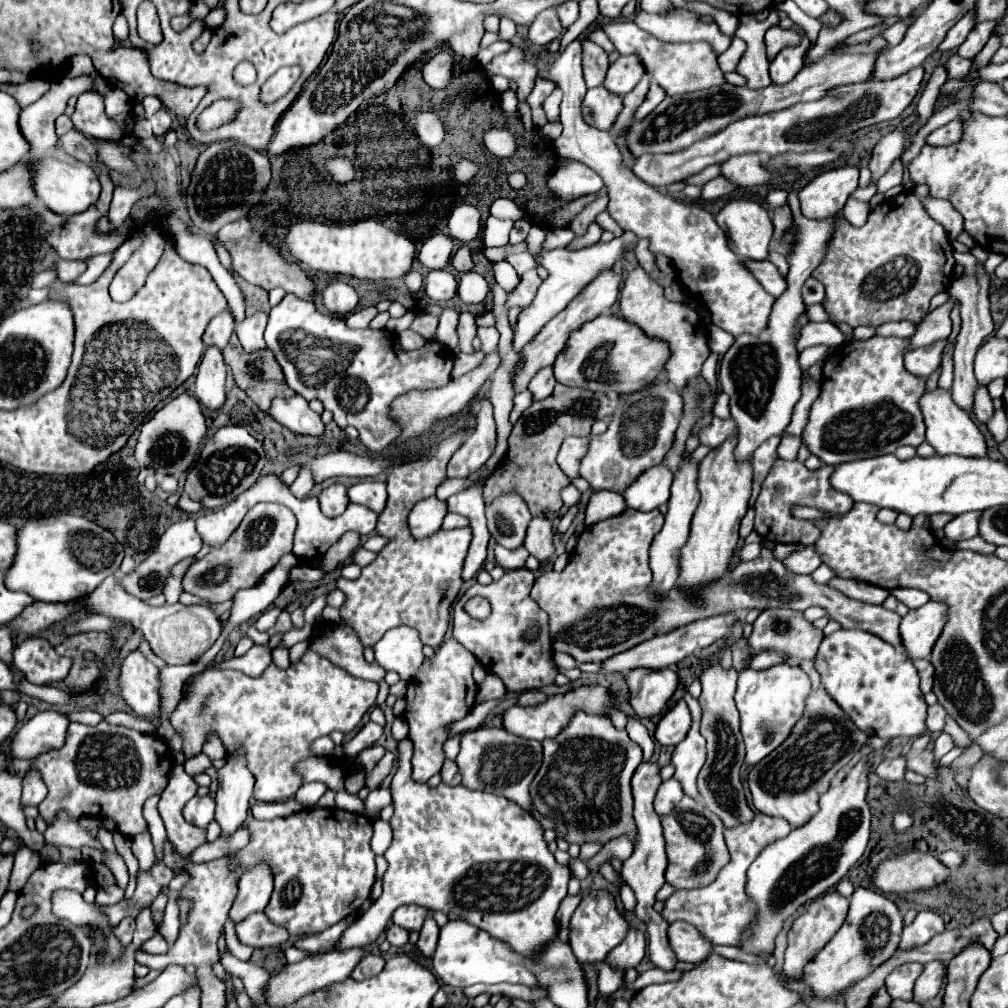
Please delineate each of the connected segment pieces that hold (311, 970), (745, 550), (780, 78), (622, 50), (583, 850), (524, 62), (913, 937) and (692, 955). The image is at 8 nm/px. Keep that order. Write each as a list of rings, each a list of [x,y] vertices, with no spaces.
[[[352,947],[352,949],[342,949],[342,951],[330,951],[322,955],[310,955],[300,963],[286,965],[278,975],[274,975],[266,987],[266,999],[274,1007],[284,1007],[284,1005],[294,1005],[298,997],[324,989],[336,981],[344,981],[350,977],[352,969],[356,967],[356,961],[362,961],[368,955],[368,947]]]
[[[754,543],[754,545],[744,545],[738,555],[740,555],[742,561],[752,561],[752,559],[760,557],[760,551],[762,551],[762,545],[760,543]]]
[[[804,36],[801,38],[801,41],[802,43],[798,47],[786,47],[786,49],[782,49],[780,55],[770,63],[772,85],[786,85],[804,67],[802,55],[808,49],[810,40],[807,36]]]
[[[632,19],[628,21],[614,21],[602,27],[610,41],[614,43],[616,51],[620,55],[638,55],[640,61],[644,63],[646,71],[652,73],[654,81],[668,93],[668,95],[682,95],[682,93],[692,93],[698,89],[706,89],[712,85],[722,85],[724,83],[724,73],[720,71],[716,63],[716,53],[708,43],[664,43],[654,39],[650,33],[642,31],[636,27]]]
[[[592,841],[592,843],[584,843],[580,847],[579,858],[584,859],[584,861],[588,861],[588,859],[592,859],[596,853],[598,853],[598,849],[602,847],[604,843],[598,843],[598,841]]]
[[[512,47],[510,51],[494,57],[486,65],[486,71],[490,75],[502,75],[512,79],[518,85],[516,93],[520,101],[526,101],[530,89],[534,87],[534,77],[538,73],[538,69],[528,61],[526,53],[520,47]]]
[[[920,911],[912,925],[906,925],[902,931],[900,947],[908,949],[912,945],[928,943],[936,933],[944,931],[944,921],[936,911]]]
[[[686,921],[670,923],[668,943],[676,953],[676,959],[686,963],[702,963],[712,949],[712,945],[704,941],[704,937],[696,931],[696,927]]]

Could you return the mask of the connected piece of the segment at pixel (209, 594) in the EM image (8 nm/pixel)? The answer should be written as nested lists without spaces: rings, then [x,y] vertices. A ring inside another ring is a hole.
[[[258,503],[246,513],[240,527],[232,533],[232,537],[224,547],[210,551],[204,559],[196,561],[188,569],[188,573],[182,579],[184,591],[198,595],[210,603],[230,601],[238,589],[254,585],[264,573],[268,573],[274,565],[278,565],[282,555],[292,551],[294,529],[296,529],[296,519],[288,507]],[[250,529],[252,529],[252,537],[250,537]]]

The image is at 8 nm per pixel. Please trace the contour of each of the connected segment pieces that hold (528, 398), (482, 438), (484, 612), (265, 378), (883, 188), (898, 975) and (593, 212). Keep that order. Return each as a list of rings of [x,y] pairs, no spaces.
[[[522,391],[522,393],[518,393],[518,395],[514,397],[514,409],[512,409],[512,413],[510,413],[512,425],[518,421],[518,417],[522,415],[522,411],[528,409],[530,405],[532,405],[532,393],[530,393],[530,391]]]
[[[480,401],[476,429],[466,437],[462,447],[448,463],[448,477],[468,477],[478,471],[496,449],[496,425],[492,417],[492,403]]]
[[[474,597],[465,605],[466,612],[473,618],[482,620],[491,614],[489,602],[482,597]]]
[[[232,335],[232,337],[230,337],[230,343],[228,343],[226,349],[224,349],[224,361],[230,365],[236,385],[238,385],[264,413],[268,413],[268,405],[272,405],[272,401],[274,401],[276,397],[292,397],[292,395],[296,395],[296,393],[286,385],[284,375],[282,375],[282,369],[280,369],[280,365],[276,363],[274,355],[272,355],[268,349],[256,351],[256,353],[246,353],[246,351],[242,349],[238,337]]]
[[[900,159],[890,167],[890,171],[884,175],[884,177],[880,177],[880,181],[878,181],[878,193],[886,193],[888,189],[892,189],[892,187],[896,187],[896,185],[900,185],[902,183],[902,163],[900,163]]]
[[[906,963],[898,969],[894,969],[888,977],[886,977],[886,991],[892,999],[904,999],[910,1001],[912,993],[914,993],[914,983],[922,973],[922,965],[920,963]]]
[[[602,187],[602,189],[596,193],[596,199],[594,199],[592,203],[588,203],[588,205],[574,217],[574,221],[570,223],[572,231],[574,231],[576,235],[582,235],[582,233],[586,231],[586,227],[606,209],[606,205],[608,205],[608,189]]]

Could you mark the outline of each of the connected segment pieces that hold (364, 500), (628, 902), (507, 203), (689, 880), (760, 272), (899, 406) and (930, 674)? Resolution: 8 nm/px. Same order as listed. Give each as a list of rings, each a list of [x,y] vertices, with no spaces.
[[[362,481],[356,483],[354,487],[348,489],[348,497],[352,503],[364,505],[368,509],[372,509],[376,515],[380,515],[384,511],[388,493],[386,493],[386,483],[382,481]]]
[[[626,884],[619,888],[619,896],[622,903],[624,904],[624,909],[629,912],[634,912],[636,906],[636,898],[632,889]]]
[[[504,197],[493,201],[490,214],[498,219],[511,219],[513,221],[517,221],[524,216],[523,210],[513,200]]]
[[[684,797],[676,809],[662,819],[664,839],[666,839],[666,853],[668,853],[668,869],[666,869],[666,881],[674,889],[696,889],[710,885],[718,871],[730,861],[722,831],[722,821],[706,809],[702,803],[692,801],[690,797]]]
[[[746,261],[748,269],[754,271],[756,279],[764,285],[764,289],[774,295],[774,297],[780,297],[784,293],[784,289],[788,287],[786,285],[786,277],[778,271],[776,265],[772,265],[770,261]]]
[[[874,335],[866,341],[850,339],[832,349],[822,367],[822,389],[818,399],[810,407],[810,419],[802,433],[808,449],[818,455],[826,465],[840,465],[844,461],[858,461],[868,457],[878,457],[894,453],[900,445],[918,447],[924,441],[924,417],[920,413],[918,401],[926,391],[926,377],[912,377],[904,369],[904,353],[908,349],[908,339],[900,337],[880,337]]]
[[[920,659],[914,665],[916,665],[918,675],[920,675],[920,689],[922,689],[922,693],[932,691],[932,681],[934,681],[934,667],[932,667],[932,663],[928,659]]]

